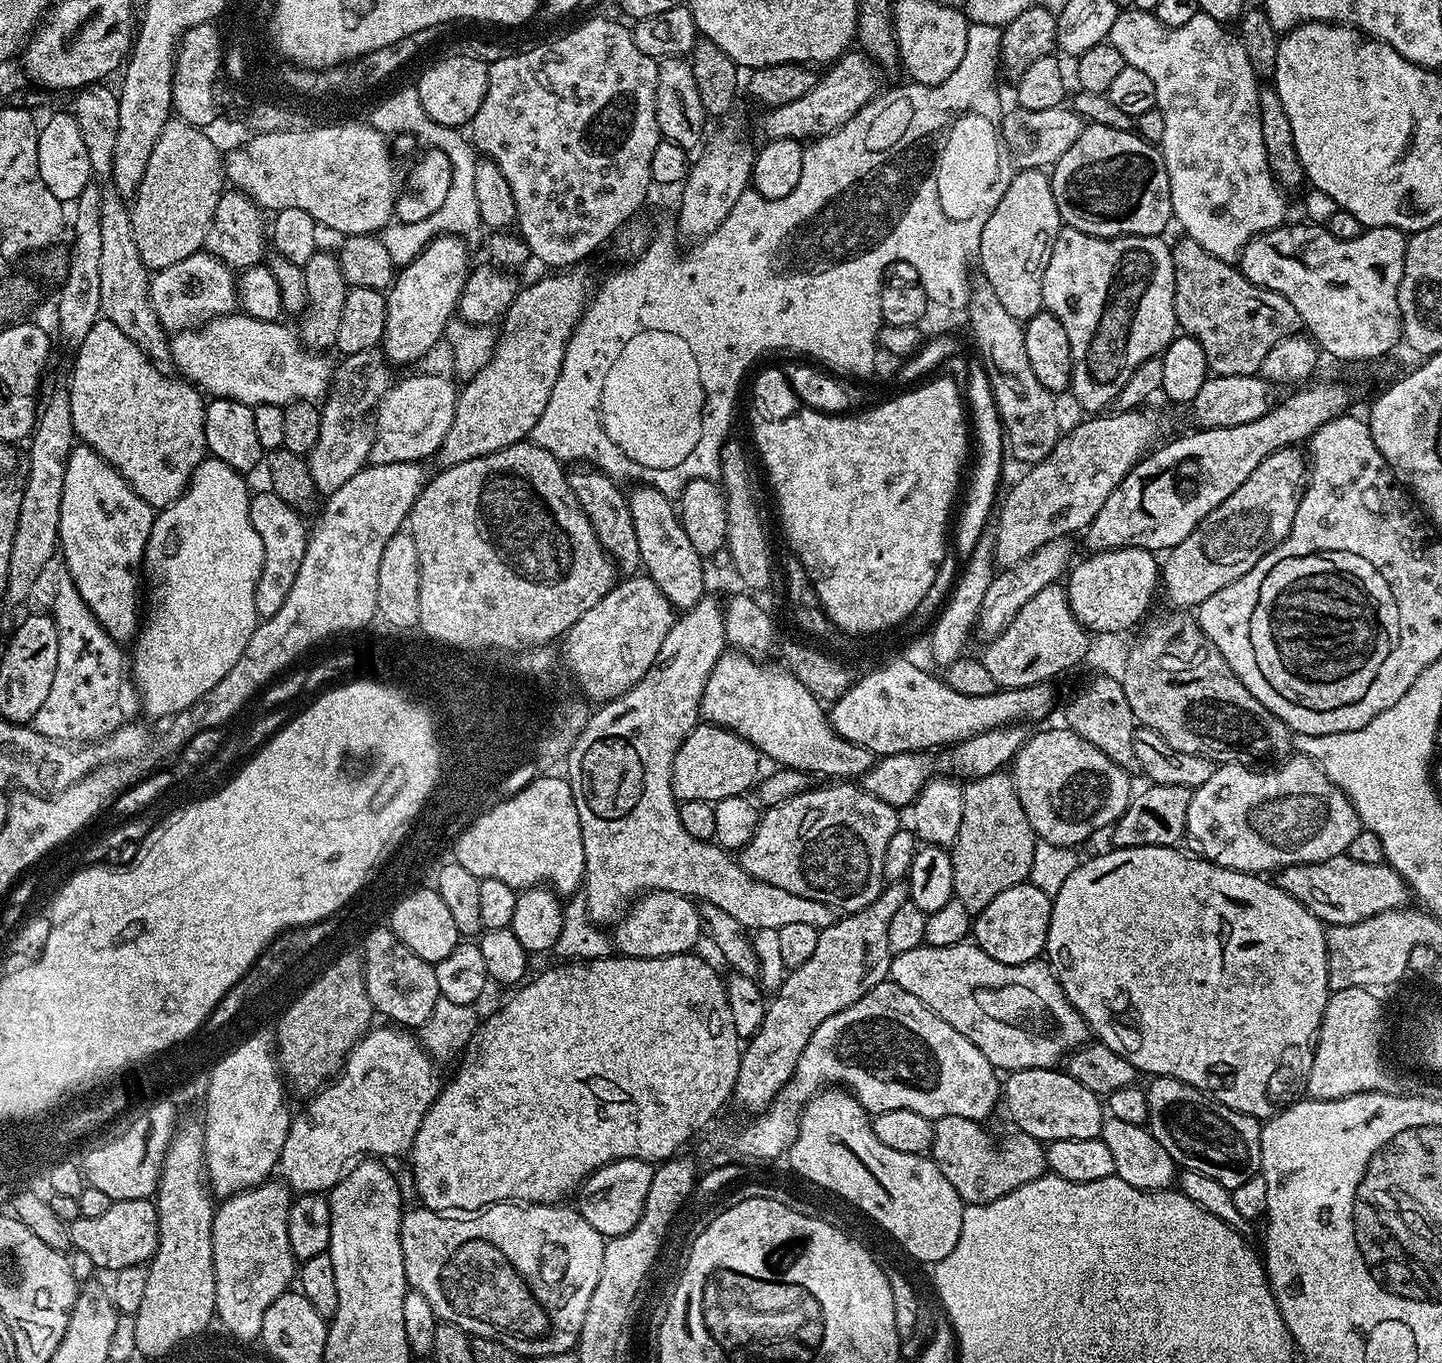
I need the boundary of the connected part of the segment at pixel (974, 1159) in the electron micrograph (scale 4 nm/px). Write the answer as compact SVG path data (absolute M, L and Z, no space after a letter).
M958 1114L943 1116L934 1121L934 1140L930 1159L946 1177L946 1182L958 1190L965 1205L994 1202L1010 1190L1018 1190L1026 1182L1048 1172L1048 1159L1044 1153L1045 1145L1030 1134L1012 1130L995 1144L979 1120L958 1118Z

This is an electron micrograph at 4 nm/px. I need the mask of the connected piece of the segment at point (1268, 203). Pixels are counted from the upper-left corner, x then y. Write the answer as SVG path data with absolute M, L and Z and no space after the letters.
M1120 10L1114 18L1114 26L1110 26L1110 34L1107 43L1122 54L1125 65L1129 68L1137 68L1148 72L1150 82L1154 82L1156 91L1156 107L1162 110L1162 119L1166 122L1166 130L1162 134L1162 142L1158 145L1164 154L1166 170L1170 174L1170 194L1172 195L1172 214L1175 223L1180 223L1180 232L1189 236L1202 250L1214 254L1218 258L1232 262L1244 251L1245 246L1250 243L1261 232L1269 232L1281 227L1285 223L1284 215L1288 208L1284 205L1284 196L1280 184L1273 175L1270 166L1267 164L1266 147L1263 145L1261 119L1259 117L1259 102L1261 81L1258 79L1254 66L1250 66L1250 58L1246 58L1246 46L1242 46L1239 35L1235 31L1227 32L1225 25L1219 20L1210 18L1205 12L1199 12L1186 26L1167 28L1152 12L1141 12L1139 10Z

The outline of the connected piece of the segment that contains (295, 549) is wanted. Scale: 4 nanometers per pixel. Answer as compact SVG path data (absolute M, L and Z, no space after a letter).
M271 490L255 493L250 502L250 526L258 530L258 538L262 538L264 561L262 574L258 578L258 586L254 594L254 606L257 617L267 618L282 610L282 602L286 602L286 594L290 594L290 586L294 586L294 578L298 578L298 566L302 566L302 558L306 554L309 529L304 528L305 517L290 507L278 494Z

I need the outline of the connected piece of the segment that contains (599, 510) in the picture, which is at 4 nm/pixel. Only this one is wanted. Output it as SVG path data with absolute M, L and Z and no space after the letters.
M576 466L568 472L568 485L574 490L574 498L582 506L584 513L594 526L594 534L604 551L612 557L617 569L624 574L632 574L641 567L638 537L635 534L631 511L628 509L628 496L620 493L621 485L591 466Z

